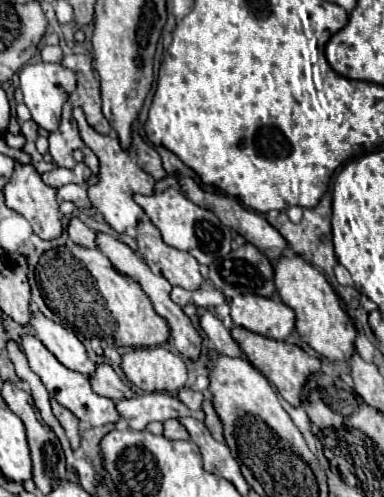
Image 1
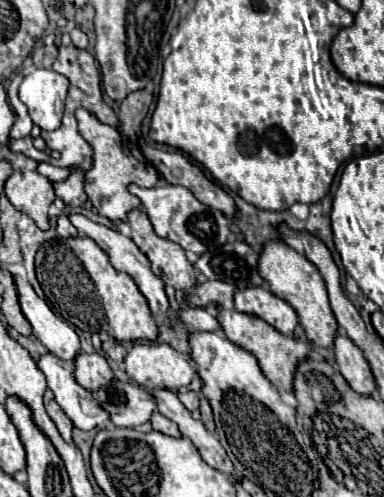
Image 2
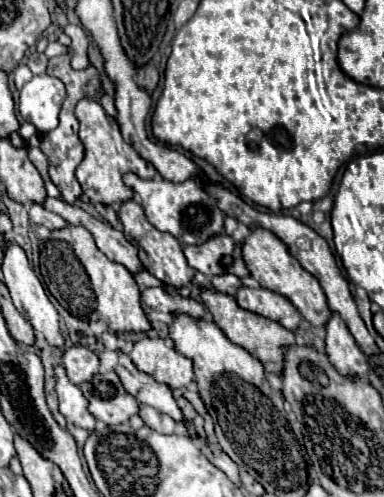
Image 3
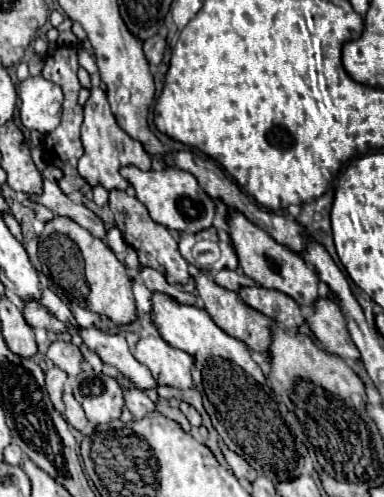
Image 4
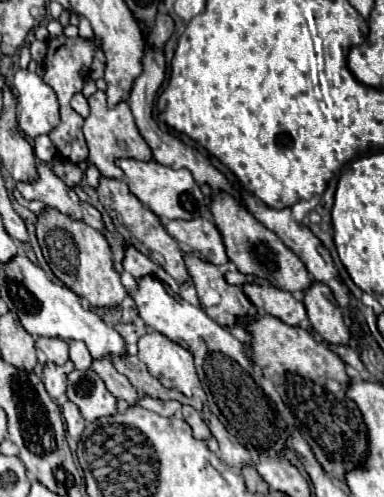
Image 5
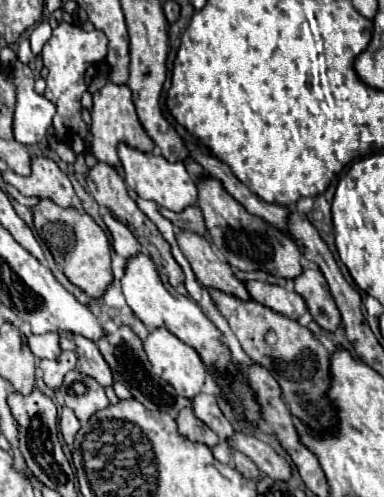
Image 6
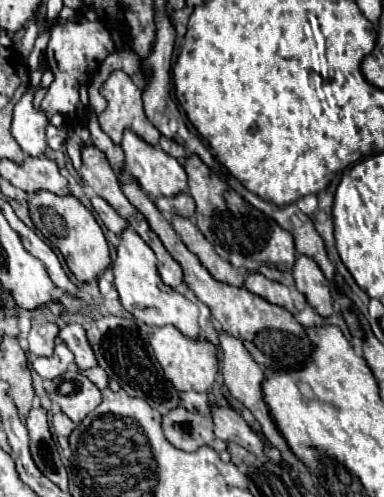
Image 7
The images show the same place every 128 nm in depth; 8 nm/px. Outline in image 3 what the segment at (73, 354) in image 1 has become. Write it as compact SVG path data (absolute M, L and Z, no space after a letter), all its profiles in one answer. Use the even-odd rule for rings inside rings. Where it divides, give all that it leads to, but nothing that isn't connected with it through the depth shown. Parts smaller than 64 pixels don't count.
M4 240L4 264L2 264L2 272L4 272L4 284L8 286L10 290L10 296L12 296L12 302L16 306L16 310L32 324L32 328L42 334L46 338L46 342L54 348L62 348L66 338L62 334L62 328L60 328L60 316L56 312L56 308L52 306L52 302L46 298L46 292L40 284L40 280L36 278L28 258L26 258L26 252L16 246L16 244L10 244Z

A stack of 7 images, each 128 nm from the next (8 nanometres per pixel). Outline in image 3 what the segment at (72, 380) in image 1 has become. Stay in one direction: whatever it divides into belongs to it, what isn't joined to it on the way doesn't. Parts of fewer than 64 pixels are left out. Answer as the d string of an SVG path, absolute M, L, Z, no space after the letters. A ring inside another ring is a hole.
M56 364L52 372L56 378L56 396L58 396L60 412L64 414L64 418L78 428L94 430L96 418L88 412L88 400L84 398L80 388L68 380L64 366Z

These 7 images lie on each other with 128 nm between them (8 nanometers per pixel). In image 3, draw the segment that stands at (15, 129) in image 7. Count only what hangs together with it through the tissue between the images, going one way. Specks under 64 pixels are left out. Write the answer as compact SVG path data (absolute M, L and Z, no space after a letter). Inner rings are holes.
M38 74L20 90L20 114L26 122L34 124L40 134L50 132L58 126L58 114L66 96L62 80Z

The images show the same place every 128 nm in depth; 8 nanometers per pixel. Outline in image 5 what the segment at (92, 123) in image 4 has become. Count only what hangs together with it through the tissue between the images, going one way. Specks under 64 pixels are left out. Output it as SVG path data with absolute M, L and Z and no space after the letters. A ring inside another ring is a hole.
M98 90L96 94L92 94L88 98L88 102L90 102L90 114L84 120L82 132L84 132L84 138L86 138L90 154L88 154L86 160L79 164L81 170L86 172L88 166L96 166L102 176L121 179L124 173L118 172L118 166L116 166L118 158L134 158L134 160L144 160L144 162L152 160L152 152L150 152L148 144L144 142L144 138L140 136L140 132L138 132L138 128L134 124L132 112L130 112L130 108L128 108L126 102L120 102L118 106L114 106L110 110L106 106L106 94L102 90Z

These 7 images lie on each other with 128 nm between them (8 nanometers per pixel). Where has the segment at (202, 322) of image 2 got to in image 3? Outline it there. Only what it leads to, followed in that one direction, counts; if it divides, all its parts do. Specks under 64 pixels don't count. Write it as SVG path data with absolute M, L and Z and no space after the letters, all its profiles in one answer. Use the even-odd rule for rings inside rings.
M148 288L142 294L144 304L148 304L152 310L164 312L164 314L188 314L188 316L196 316L196 318L204 318L206 316L206 308L200 302L194 302L192 298L182 298L178 294L178 290L172 288Z

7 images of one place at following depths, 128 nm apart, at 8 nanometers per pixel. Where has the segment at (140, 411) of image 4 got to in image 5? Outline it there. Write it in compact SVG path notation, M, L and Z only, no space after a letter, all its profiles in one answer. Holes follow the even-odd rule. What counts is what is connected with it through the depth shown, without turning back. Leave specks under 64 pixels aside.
M94 360L92 362L92 370L106 382L106 388L116 396L126 400L130 406L138 404L138 392L136 388L130 384L130 380L126 376L122 376L110 360Z

